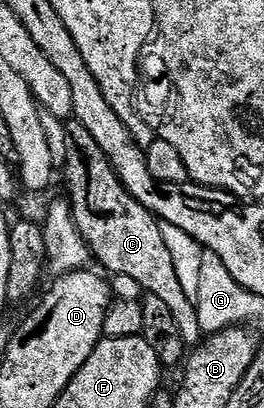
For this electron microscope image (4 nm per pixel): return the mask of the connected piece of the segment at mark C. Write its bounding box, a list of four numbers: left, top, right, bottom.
[63,120,206,348]

